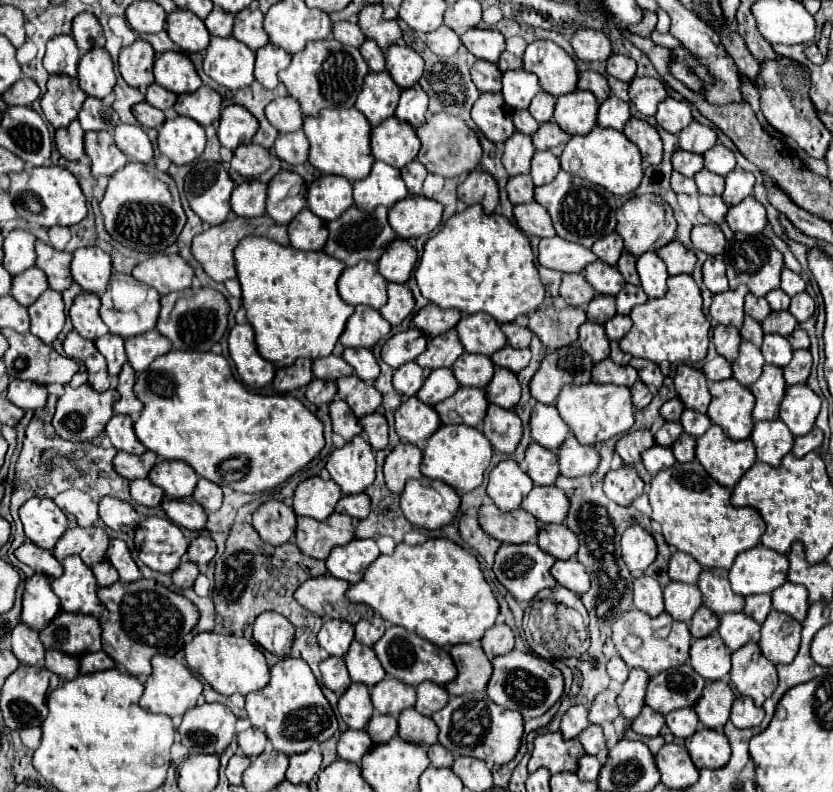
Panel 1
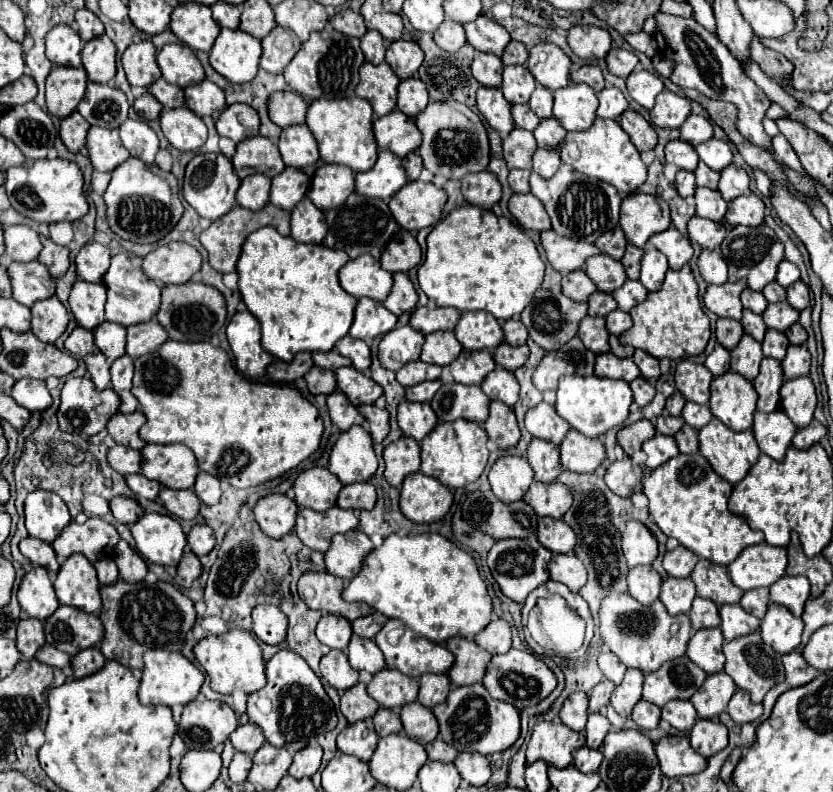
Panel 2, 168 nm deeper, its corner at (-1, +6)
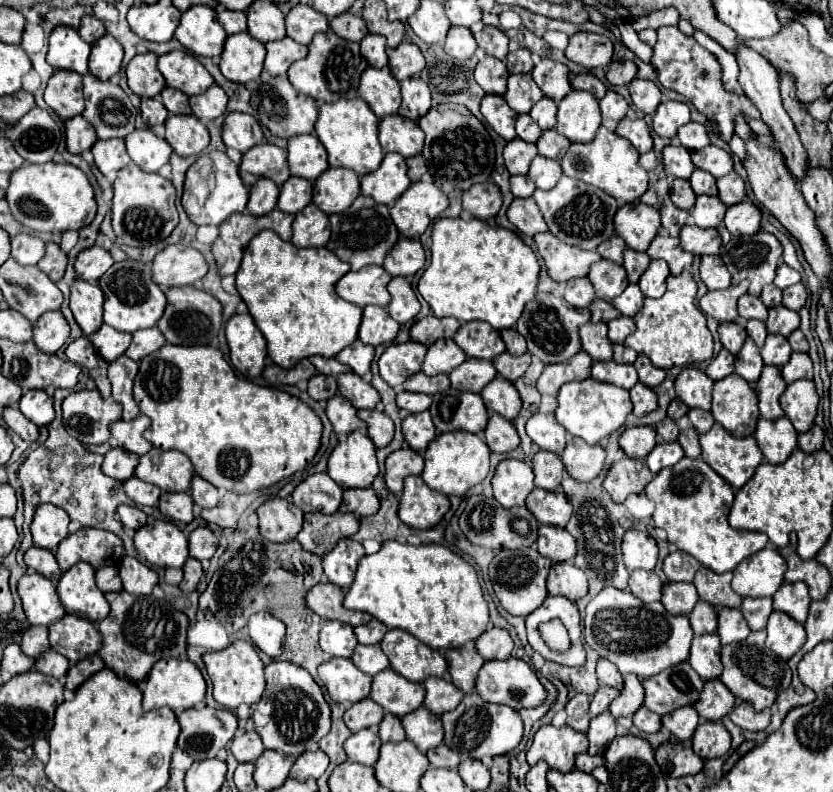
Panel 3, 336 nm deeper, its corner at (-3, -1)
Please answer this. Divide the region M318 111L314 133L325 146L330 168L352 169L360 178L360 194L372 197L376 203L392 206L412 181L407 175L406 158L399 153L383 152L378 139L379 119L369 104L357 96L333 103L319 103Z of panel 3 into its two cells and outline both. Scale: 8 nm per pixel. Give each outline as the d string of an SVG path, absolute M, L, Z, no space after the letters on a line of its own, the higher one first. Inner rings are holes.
M357 96L333 103L322 102L319 103L318 111L319 118L315 122L314 133L325 146L330 168L352 169L361 178L381 166L385 153L378 139L379 119L365 100Z
M387 153L376 171L360 178L360 194L372 197L376 203L392 206L411 185L407 171L403 155Z

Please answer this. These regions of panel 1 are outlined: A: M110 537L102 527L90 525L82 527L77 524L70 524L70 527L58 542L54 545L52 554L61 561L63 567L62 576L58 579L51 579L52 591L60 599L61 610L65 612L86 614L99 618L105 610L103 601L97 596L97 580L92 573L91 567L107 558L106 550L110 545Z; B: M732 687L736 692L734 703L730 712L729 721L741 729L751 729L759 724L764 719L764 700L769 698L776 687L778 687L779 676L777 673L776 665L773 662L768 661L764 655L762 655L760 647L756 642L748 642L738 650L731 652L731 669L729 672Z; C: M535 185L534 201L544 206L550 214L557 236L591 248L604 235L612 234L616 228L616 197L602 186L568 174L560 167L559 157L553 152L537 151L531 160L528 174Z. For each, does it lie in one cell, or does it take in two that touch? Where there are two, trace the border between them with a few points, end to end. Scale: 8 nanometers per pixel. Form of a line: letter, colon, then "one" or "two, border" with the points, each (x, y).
A: two, border (61, 561), (69, 555), (76, 554), (90, 567)
B: two, border (736, 694), (748, 696), (757, 706), (761, 707)
C: two, border (561, 169), (551, 181), (535, 187)

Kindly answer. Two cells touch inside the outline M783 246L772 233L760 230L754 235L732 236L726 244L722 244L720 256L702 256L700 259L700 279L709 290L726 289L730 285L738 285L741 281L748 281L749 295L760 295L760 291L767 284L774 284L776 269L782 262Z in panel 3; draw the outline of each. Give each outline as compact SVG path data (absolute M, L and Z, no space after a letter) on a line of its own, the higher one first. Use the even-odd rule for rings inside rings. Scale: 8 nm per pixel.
M760 230L754 235L748 236L732 236L731 240L726 244L722 244L720 256L729 270L731 276L731 284L738 285L741 281L748 281L749 295L760 295L760 291L767 284L774 284L776 269L782 262L783 246L772 233Z
M702 256L700 261L700 279L707 289L721 290L732 285L729 270L721 256Z

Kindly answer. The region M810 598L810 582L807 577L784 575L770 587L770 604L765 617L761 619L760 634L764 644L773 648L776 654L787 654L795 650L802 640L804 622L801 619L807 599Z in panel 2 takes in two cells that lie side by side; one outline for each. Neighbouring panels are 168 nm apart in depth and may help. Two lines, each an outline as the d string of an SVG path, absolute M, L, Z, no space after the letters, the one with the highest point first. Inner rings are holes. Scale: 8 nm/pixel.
M784 575L770 587L770 603L781 604L793 616L801 617L807 599L810 598L810 582L807 577Z
M770 603L765 617L761 619L760 634L764 644L773 648L776 654L787 654L795 650L802 640L804 622L793 616L781 604Z

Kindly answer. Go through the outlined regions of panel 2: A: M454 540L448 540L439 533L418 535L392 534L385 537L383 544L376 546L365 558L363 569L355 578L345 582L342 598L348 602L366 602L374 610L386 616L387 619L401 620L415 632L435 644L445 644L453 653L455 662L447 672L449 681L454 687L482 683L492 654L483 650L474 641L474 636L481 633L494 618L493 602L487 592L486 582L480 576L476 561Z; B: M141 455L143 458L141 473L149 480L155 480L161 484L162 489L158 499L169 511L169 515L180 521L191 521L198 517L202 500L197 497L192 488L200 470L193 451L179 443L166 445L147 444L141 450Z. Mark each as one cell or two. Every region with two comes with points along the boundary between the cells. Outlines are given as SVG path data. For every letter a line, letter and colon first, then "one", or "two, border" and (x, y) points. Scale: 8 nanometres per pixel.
A: two, border (473, 639), (457, 635), (450, 637), (445, 644)
B: two, border (162, 487), (177, 489), (191, 489)

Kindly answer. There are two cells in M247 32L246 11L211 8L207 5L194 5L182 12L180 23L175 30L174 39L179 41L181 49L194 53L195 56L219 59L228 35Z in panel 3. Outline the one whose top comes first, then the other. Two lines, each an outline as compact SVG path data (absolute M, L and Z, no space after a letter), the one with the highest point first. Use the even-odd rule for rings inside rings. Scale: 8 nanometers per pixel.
M194 5L182 12L174 39L179 41L181 49L188 50L195 56L218 60L227 40L227 32L219 23L216 8Z
M218 7L217 12L219 23L222 24L223 30L227 32L227 36L247 32L246 11Z

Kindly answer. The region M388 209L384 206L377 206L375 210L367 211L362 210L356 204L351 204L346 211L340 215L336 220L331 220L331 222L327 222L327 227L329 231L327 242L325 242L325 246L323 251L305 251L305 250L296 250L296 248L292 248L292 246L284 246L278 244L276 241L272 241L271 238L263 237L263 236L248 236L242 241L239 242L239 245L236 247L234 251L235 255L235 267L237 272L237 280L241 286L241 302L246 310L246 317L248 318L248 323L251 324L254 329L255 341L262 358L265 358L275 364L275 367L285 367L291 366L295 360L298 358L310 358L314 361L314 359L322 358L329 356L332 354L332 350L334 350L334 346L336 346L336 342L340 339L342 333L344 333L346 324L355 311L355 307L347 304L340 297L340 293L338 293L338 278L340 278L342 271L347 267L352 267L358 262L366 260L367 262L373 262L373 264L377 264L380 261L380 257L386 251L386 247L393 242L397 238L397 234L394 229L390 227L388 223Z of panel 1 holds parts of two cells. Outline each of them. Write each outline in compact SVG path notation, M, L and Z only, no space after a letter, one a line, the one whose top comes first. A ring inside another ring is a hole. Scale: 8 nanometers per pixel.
M351 204L339 218L327 222L329 235L323 252L344 262L346 267L352 267L363 260L377 264L386 247L397 238L395 230L388 223L387 214L388 209L384 206L367 211L360 209L356 204Z
M248 236L242 239L236 247L234 255L237 280L241 286L241 302L246 310L246 317L248 318L247 321L254 329L255 341L260 356L269 360L272 364L275 364L275 367L285 367L291 366L298 358L310 358L314 361L314 359L326 357L332 354L332 350L334 350L336 342L338 342L340 336L344 333L346 324L350 319L350 316L352 316L355 311L355 307L344 302L342 297L340 297L340 293L338 293L338 278L340 278L342 271L347 268L344 262L340 262L340 260L333 256L329 256L329 254L325 254L323 251L296 250L296 248L292 248L290 245L284 246L278 244L276 241L272 241L271 238L263 236Z

